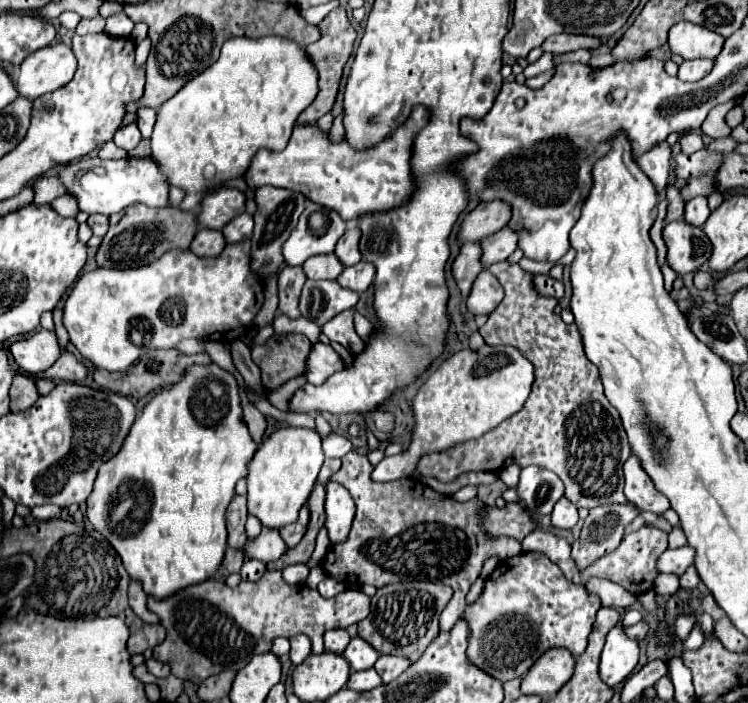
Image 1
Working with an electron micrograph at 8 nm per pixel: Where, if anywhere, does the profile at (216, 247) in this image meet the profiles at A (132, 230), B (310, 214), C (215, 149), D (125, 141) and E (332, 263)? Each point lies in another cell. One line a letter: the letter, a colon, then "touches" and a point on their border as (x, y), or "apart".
A: touches (193, 237)
B: apart
C: apart
D: apart
E: apart

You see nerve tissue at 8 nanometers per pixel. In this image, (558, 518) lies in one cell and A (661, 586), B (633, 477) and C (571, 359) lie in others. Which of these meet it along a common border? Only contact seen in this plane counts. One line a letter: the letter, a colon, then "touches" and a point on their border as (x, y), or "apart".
A: apart
B: apart
C: touches (570, 501)

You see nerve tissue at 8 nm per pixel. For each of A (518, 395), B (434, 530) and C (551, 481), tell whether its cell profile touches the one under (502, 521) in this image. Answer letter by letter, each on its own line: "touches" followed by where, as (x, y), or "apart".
A: apart
B: touches (496, 535)
C: touches (525, 509)

